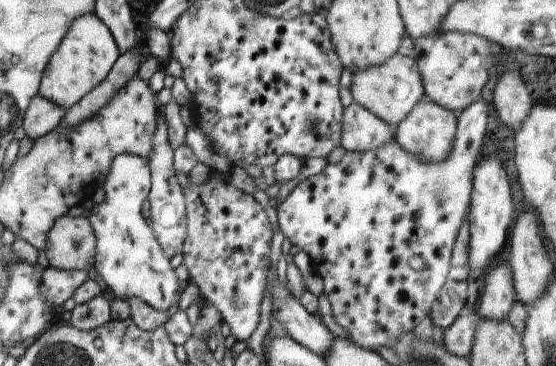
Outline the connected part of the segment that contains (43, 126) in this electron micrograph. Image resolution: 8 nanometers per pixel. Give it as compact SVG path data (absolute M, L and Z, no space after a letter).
M36 95L24 115L22 128L28 138L36 141L57 130L64 115L65 111L61 106Z

